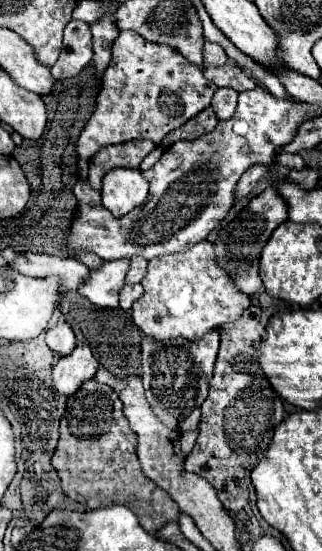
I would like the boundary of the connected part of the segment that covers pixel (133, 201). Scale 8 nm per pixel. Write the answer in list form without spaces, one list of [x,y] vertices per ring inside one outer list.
[[[112,169],[102,181],[102,205],[114,215],[124,217],[148,197],[148,181],[138,169]]]

